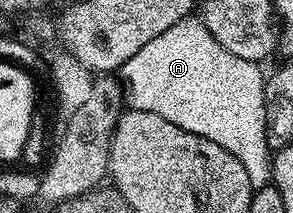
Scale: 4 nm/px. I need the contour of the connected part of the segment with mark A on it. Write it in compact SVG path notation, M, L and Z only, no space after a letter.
M190 16L178 21L167 31L148 41L143 49L130 58L120 69L126 84L126 99L136 111L159 114L166 121L179 125L190 133L206 137L228 150L248 172L249 185L258 190L269 184L272 177L272 149L269 148L269 123L266 113L266 88L263 68L228 52L212 35L199 18Z

